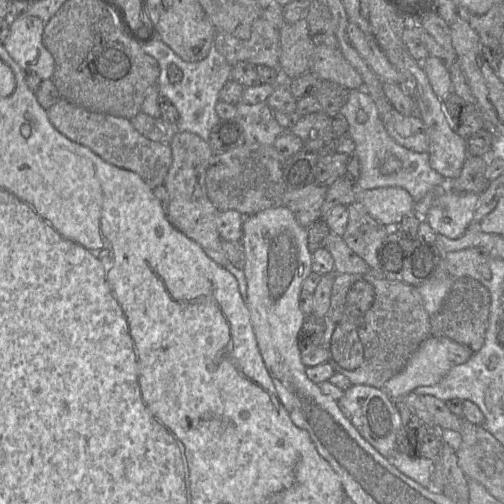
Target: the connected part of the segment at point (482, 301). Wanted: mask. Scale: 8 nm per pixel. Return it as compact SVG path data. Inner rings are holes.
M469 276L454 281L450 292L437 313L430 316L432 335L447 337L477 353L483 347L489 324L491 295L477 279Z

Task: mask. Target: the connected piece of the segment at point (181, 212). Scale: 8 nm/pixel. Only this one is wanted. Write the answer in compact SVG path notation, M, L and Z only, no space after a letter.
M186 131L176 132L170 148L172 163L163 183L169 193L167 218L178 231L199 244L211 260L224 267L229 261L222 249L222 239L216 226L220 212L208 199L205 186L206 171L214 152L208 141Z

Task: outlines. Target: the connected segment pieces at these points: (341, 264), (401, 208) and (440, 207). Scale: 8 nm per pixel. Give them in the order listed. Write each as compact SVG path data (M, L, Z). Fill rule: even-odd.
M330 232L325 248L334 259L335 274L365 274L370 272L369 265L346 244L342 236Z
M401 187L376 188L371 190L357 190L356 201L365 206L369 214L383 225L394 228L399 220L415 212L415 205L412 196Z
M447 189L434 200L425 220L436 234L459 238L470 226L479 200L480 194Z

